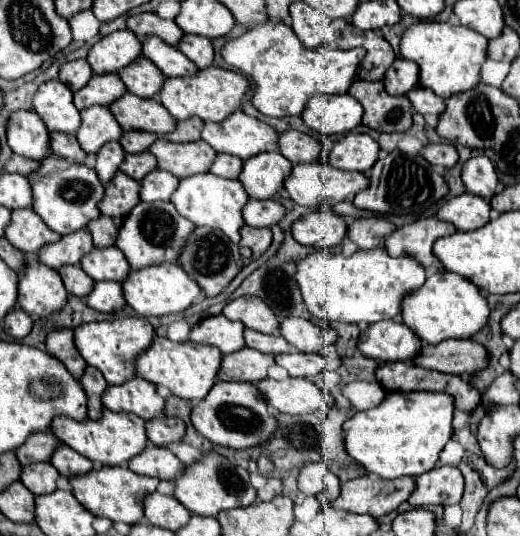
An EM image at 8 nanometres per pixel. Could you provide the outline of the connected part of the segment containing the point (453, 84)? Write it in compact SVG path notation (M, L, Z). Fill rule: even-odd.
M419 21L403 31L399 49L405 59L411 59L419 65L419 85L447 99L453 93L473 89L473 85L481 81L479 69L485 61L487 39L481 37L479 33L473 33L473 29L465 29L463 25Z

